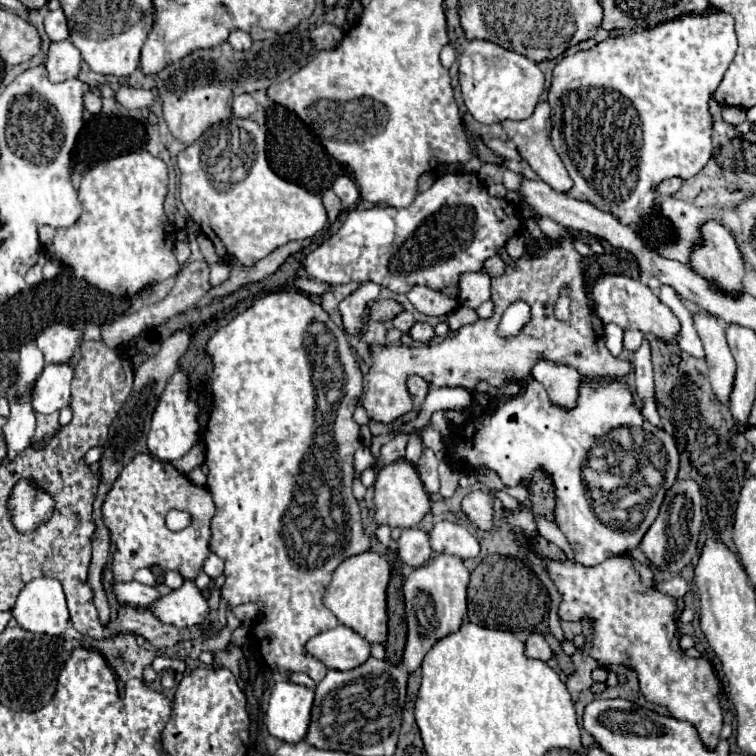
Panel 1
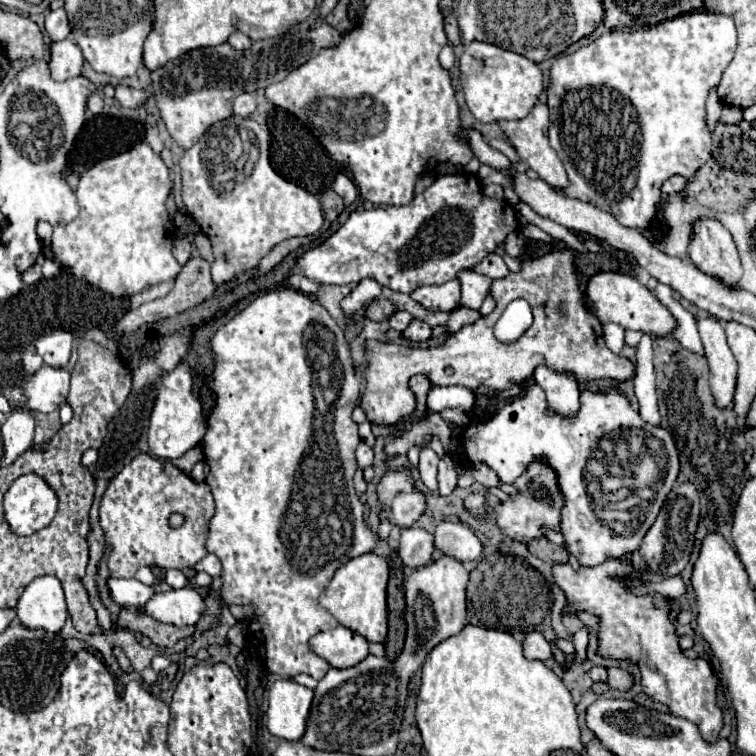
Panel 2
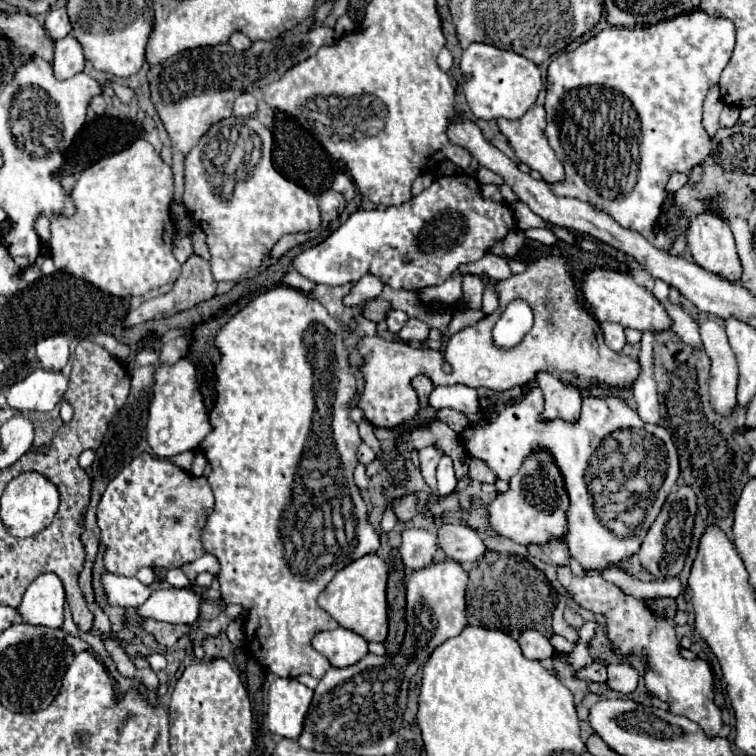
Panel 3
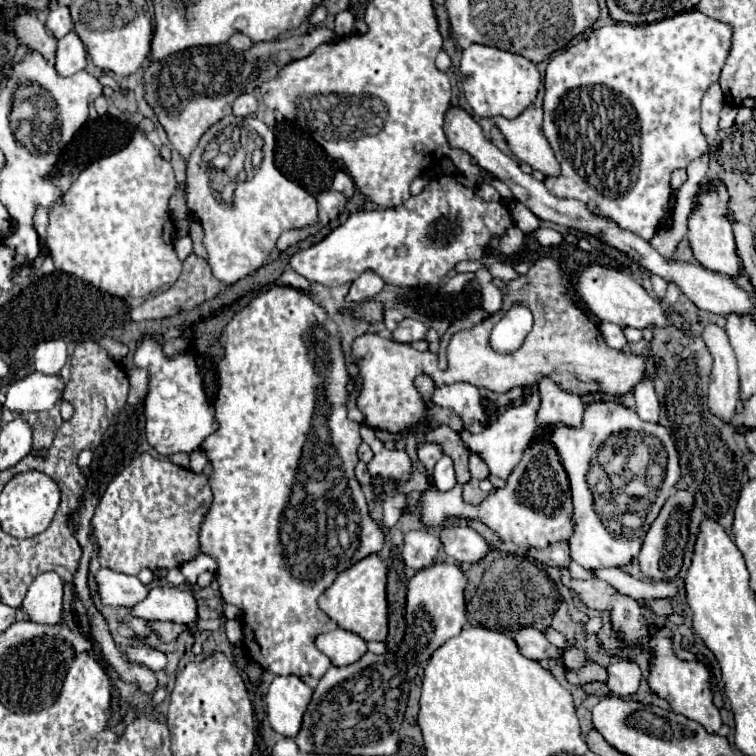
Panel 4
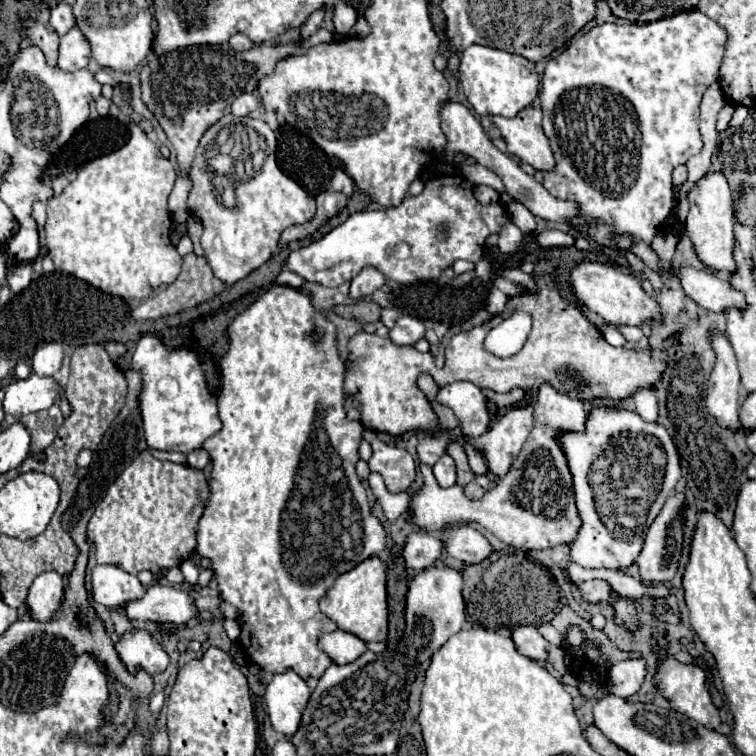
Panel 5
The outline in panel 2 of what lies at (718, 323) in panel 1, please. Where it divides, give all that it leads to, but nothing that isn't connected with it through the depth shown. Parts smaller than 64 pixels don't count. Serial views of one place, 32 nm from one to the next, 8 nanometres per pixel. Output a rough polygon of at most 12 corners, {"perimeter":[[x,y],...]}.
{"perimeter":[[696,316],[710,366],[710,388],[720,408],[732,406],[736,360],[724,324]]}

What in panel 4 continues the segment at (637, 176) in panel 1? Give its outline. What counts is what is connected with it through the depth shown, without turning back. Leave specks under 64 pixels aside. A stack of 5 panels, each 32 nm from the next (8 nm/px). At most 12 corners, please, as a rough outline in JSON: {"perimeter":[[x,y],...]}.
{"perimeter":[[608,24],[552,56],[544,184],[646,240],[708,152],[732,26]]}

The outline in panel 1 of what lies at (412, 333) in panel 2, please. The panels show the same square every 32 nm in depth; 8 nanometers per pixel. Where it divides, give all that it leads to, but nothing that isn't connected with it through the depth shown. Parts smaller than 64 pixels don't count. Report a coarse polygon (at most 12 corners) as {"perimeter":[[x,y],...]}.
{"perimeter":[[416,322],[410,336],[422,344],[434,340],[434,328],[428,322]]}

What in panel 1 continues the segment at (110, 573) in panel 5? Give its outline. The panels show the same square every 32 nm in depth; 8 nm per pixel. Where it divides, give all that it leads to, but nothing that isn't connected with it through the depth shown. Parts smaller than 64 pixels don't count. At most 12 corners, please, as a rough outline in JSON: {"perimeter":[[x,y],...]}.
{"perimeter":[[116,582],[120,602],[132,606],[160,600],[154,586],[138,582]]}

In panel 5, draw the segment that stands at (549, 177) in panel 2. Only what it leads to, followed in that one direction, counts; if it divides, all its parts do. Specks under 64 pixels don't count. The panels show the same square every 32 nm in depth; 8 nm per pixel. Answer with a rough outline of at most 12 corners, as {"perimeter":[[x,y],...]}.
{"perimeter":[[540,108],[494,116],[508,152],[540,172],[556,160],[542,132]]}

